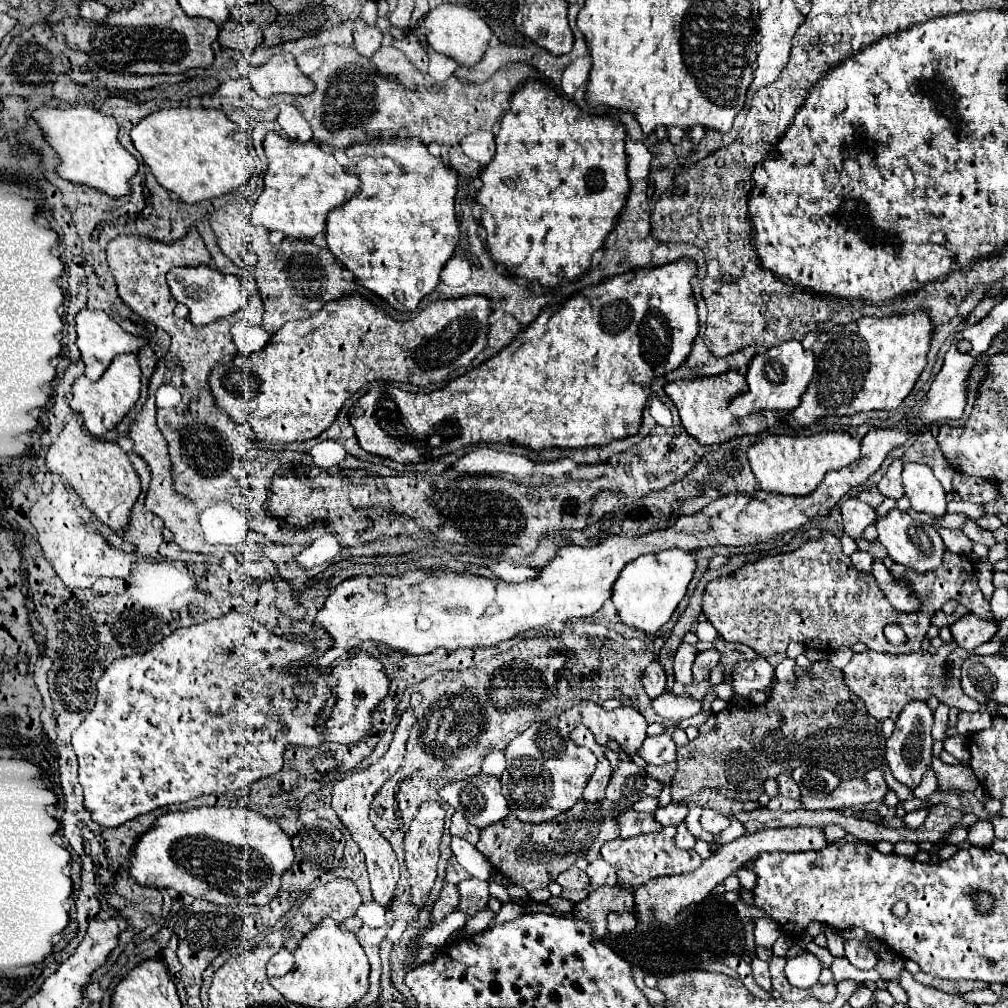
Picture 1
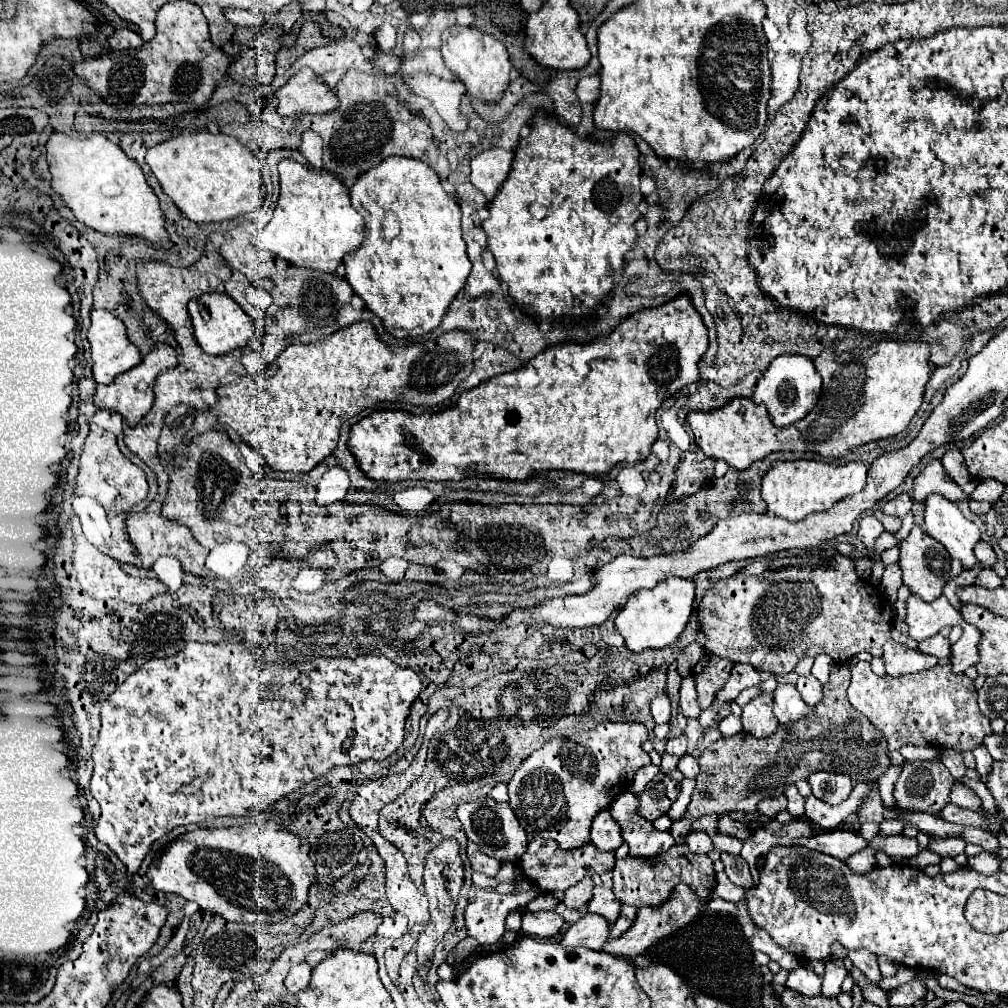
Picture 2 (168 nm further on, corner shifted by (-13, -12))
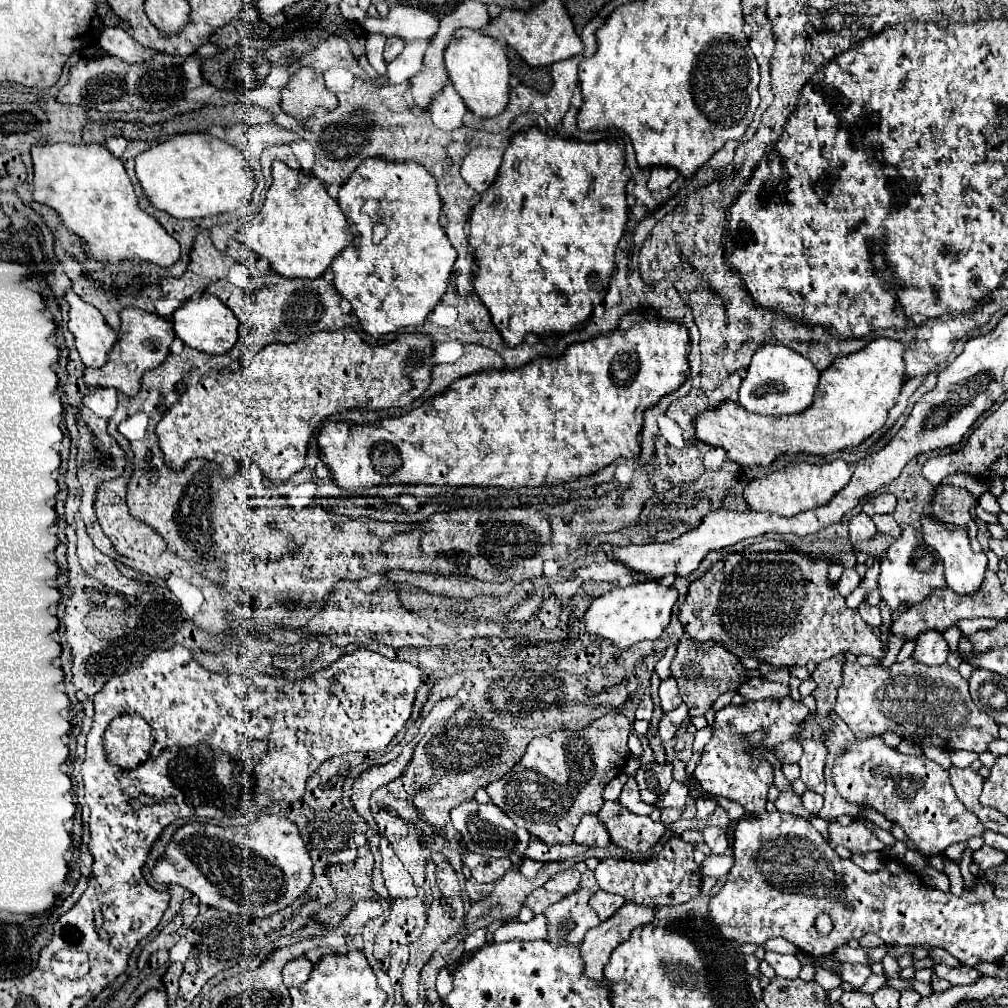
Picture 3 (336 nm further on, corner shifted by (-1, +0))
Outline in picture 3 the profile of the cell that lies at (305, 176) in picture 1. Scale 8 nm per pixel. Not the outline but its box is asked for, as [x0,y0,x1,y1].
[236,161,352,277]

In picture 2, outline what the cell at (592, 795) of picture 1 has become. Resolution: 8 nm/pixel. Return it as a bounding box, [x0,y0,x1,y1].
[592,809,624,851]

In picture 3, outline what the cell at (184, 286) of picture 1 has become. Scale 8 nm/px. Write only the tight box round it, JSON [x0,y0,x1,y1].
[172,293,238,353]

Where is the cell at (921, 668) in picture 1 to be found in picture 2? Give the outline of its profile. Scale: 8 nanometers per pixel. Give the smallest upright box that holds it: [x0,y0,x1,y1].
[848,661,994,751]

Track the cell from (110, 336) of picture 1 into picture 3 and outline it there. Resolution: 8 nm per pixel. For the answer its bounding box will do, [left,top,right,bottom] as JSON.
[66,291,118,367]

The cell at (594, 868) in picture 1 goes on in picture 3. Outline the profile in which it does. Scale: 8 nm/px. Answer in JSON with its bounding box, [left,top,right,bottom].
[546,887,600,945]

